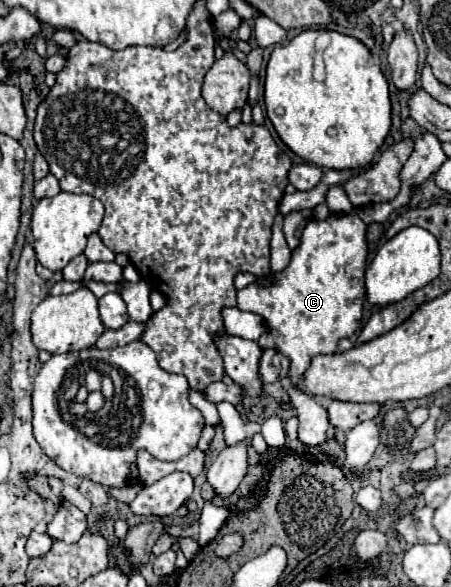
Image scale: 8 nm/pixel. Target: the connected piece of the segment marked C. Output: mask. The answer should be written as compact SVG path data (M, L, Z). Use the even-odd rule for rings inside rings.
M356 211L346 215L330 215L326 221L308 221L300 245L292 251L292 261L282 273L274 273L274 285L264 289L262 285L250 285L238 291L238 309L252 311L266 319L266 327L276 341L276 349L290 359L290 381L298 383L302 373L308 369L310 361L318 353L336 353L336 343L342 337L352 337L360 327L362 305L364 305L364 271L368 261L366 241L366 223L358 217Z

